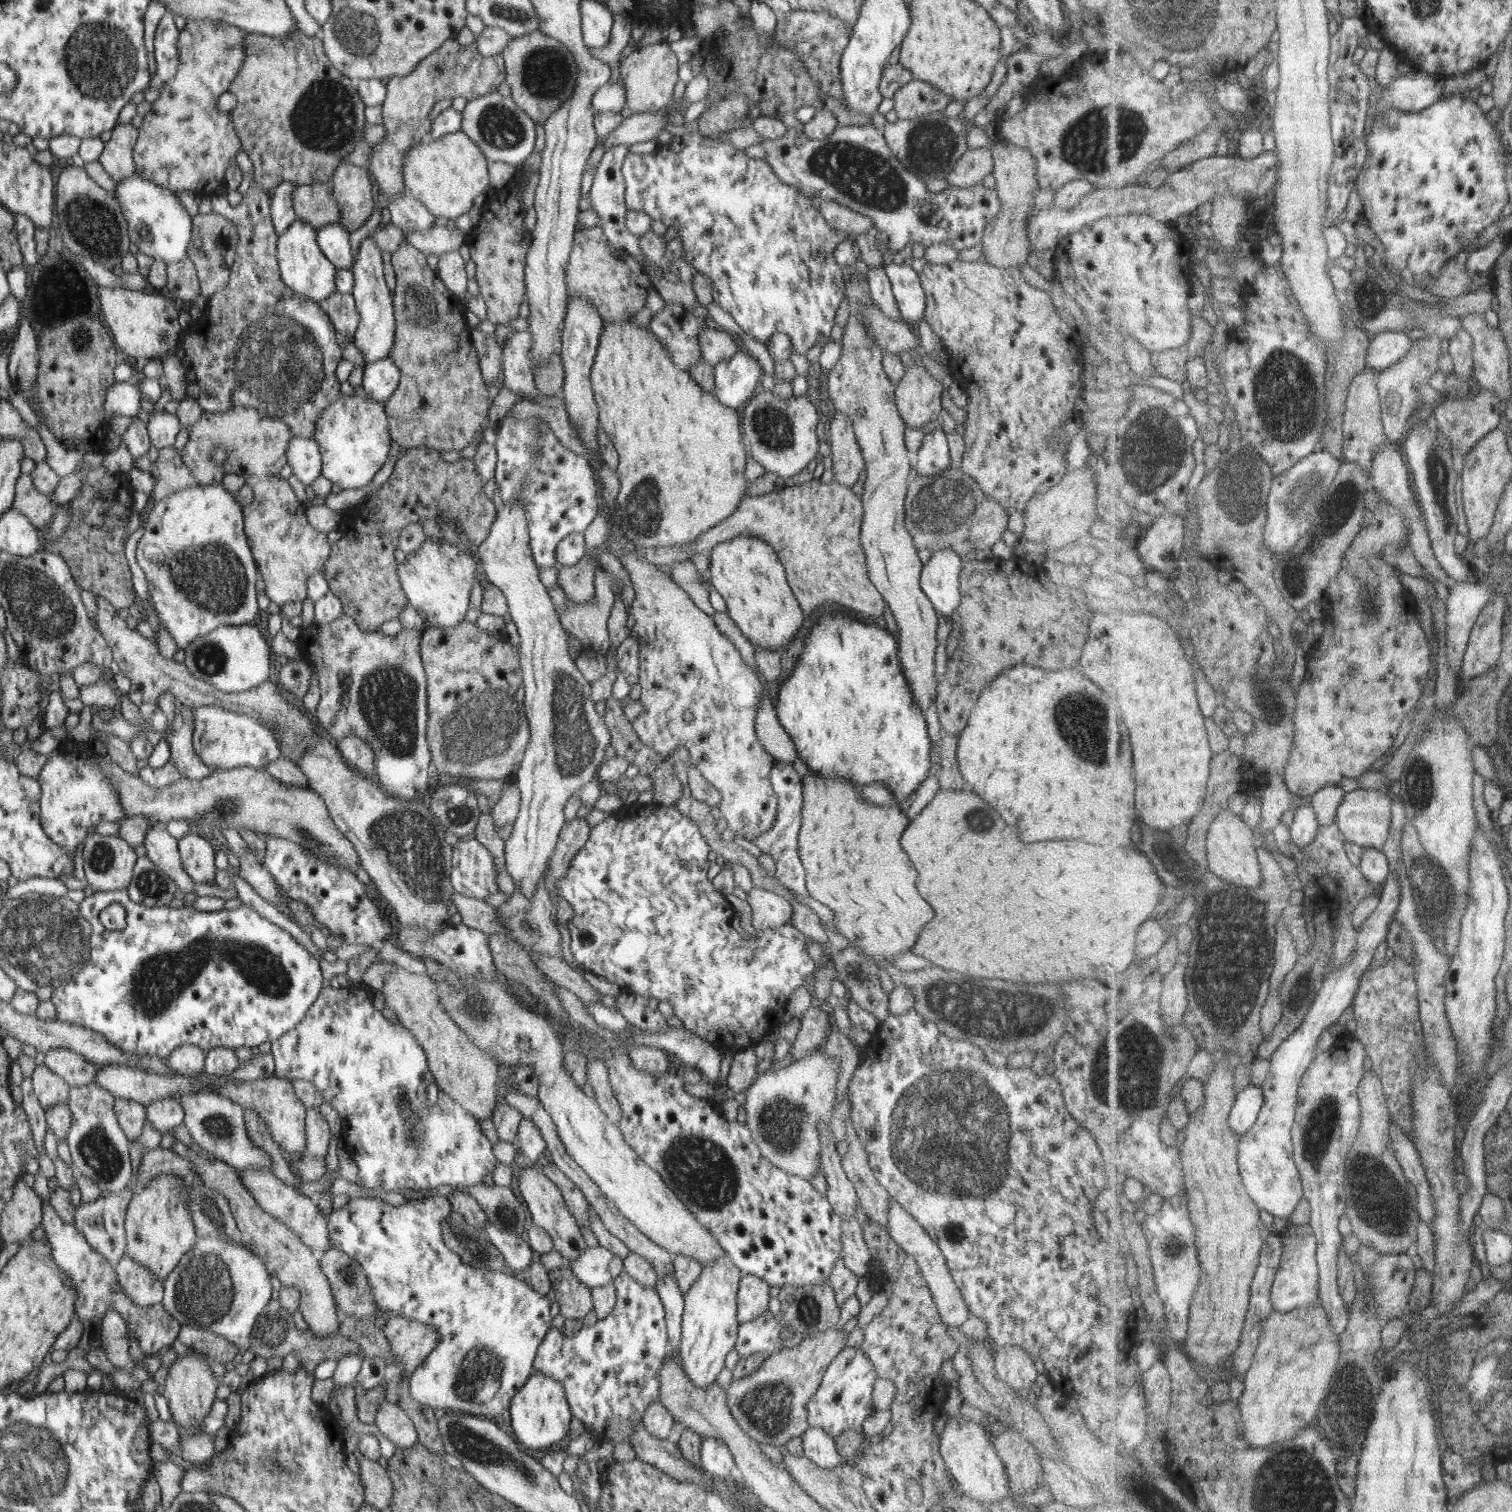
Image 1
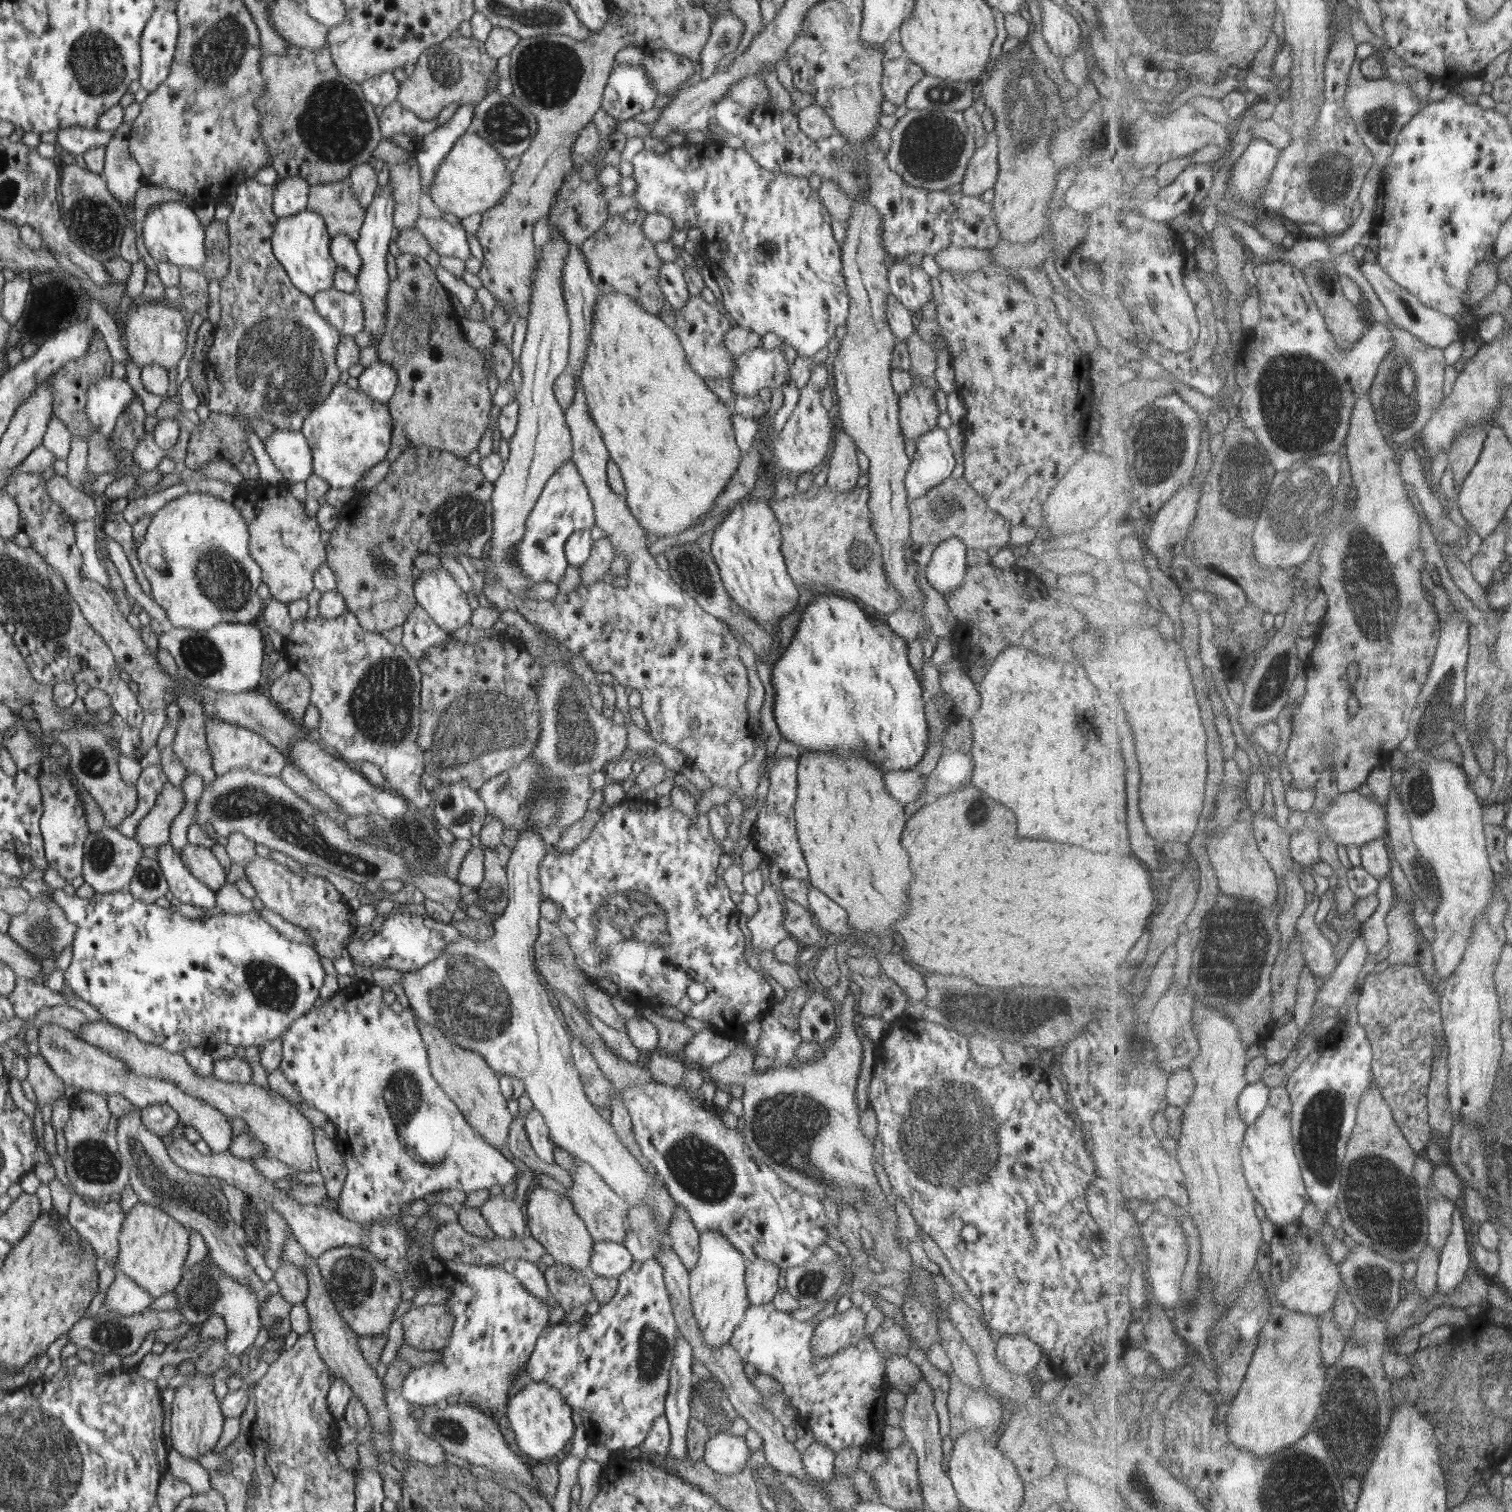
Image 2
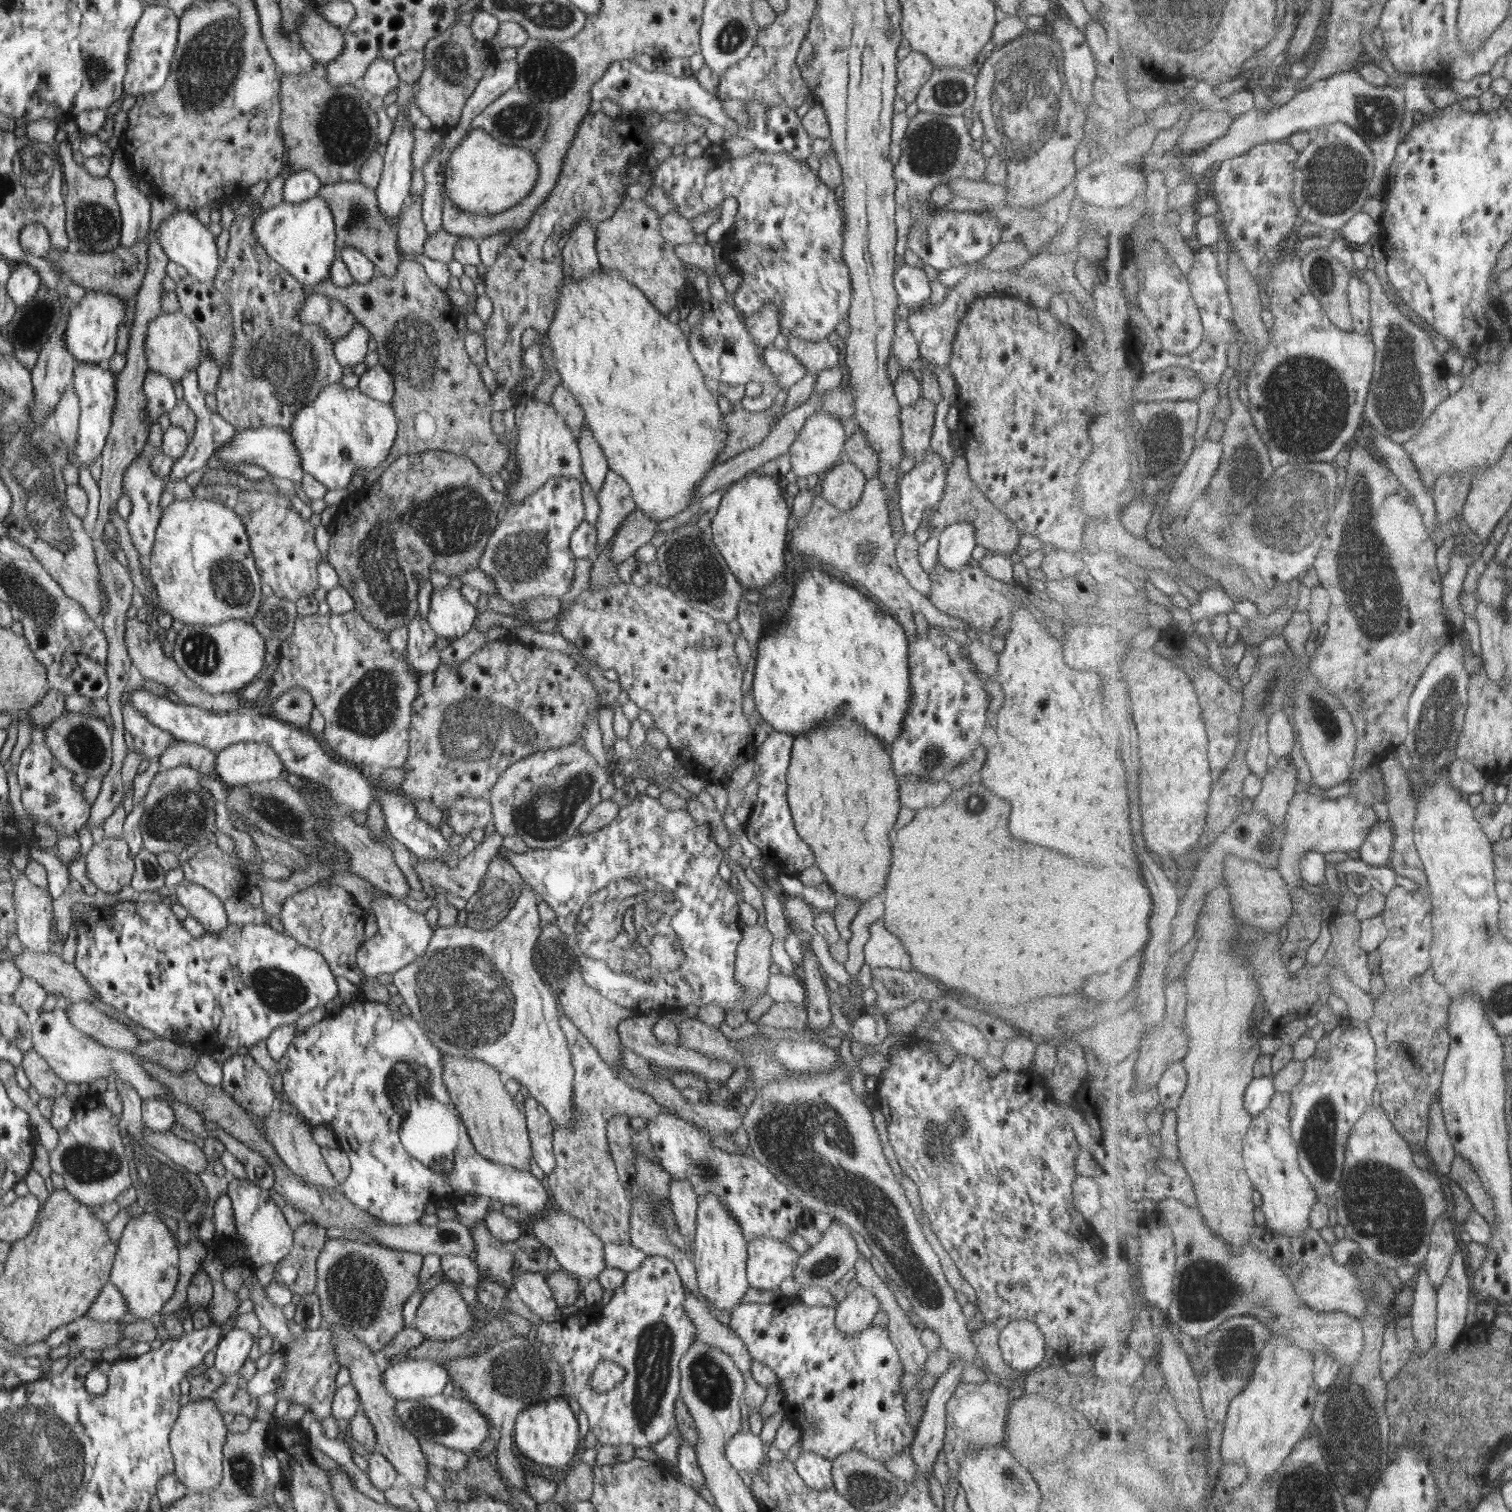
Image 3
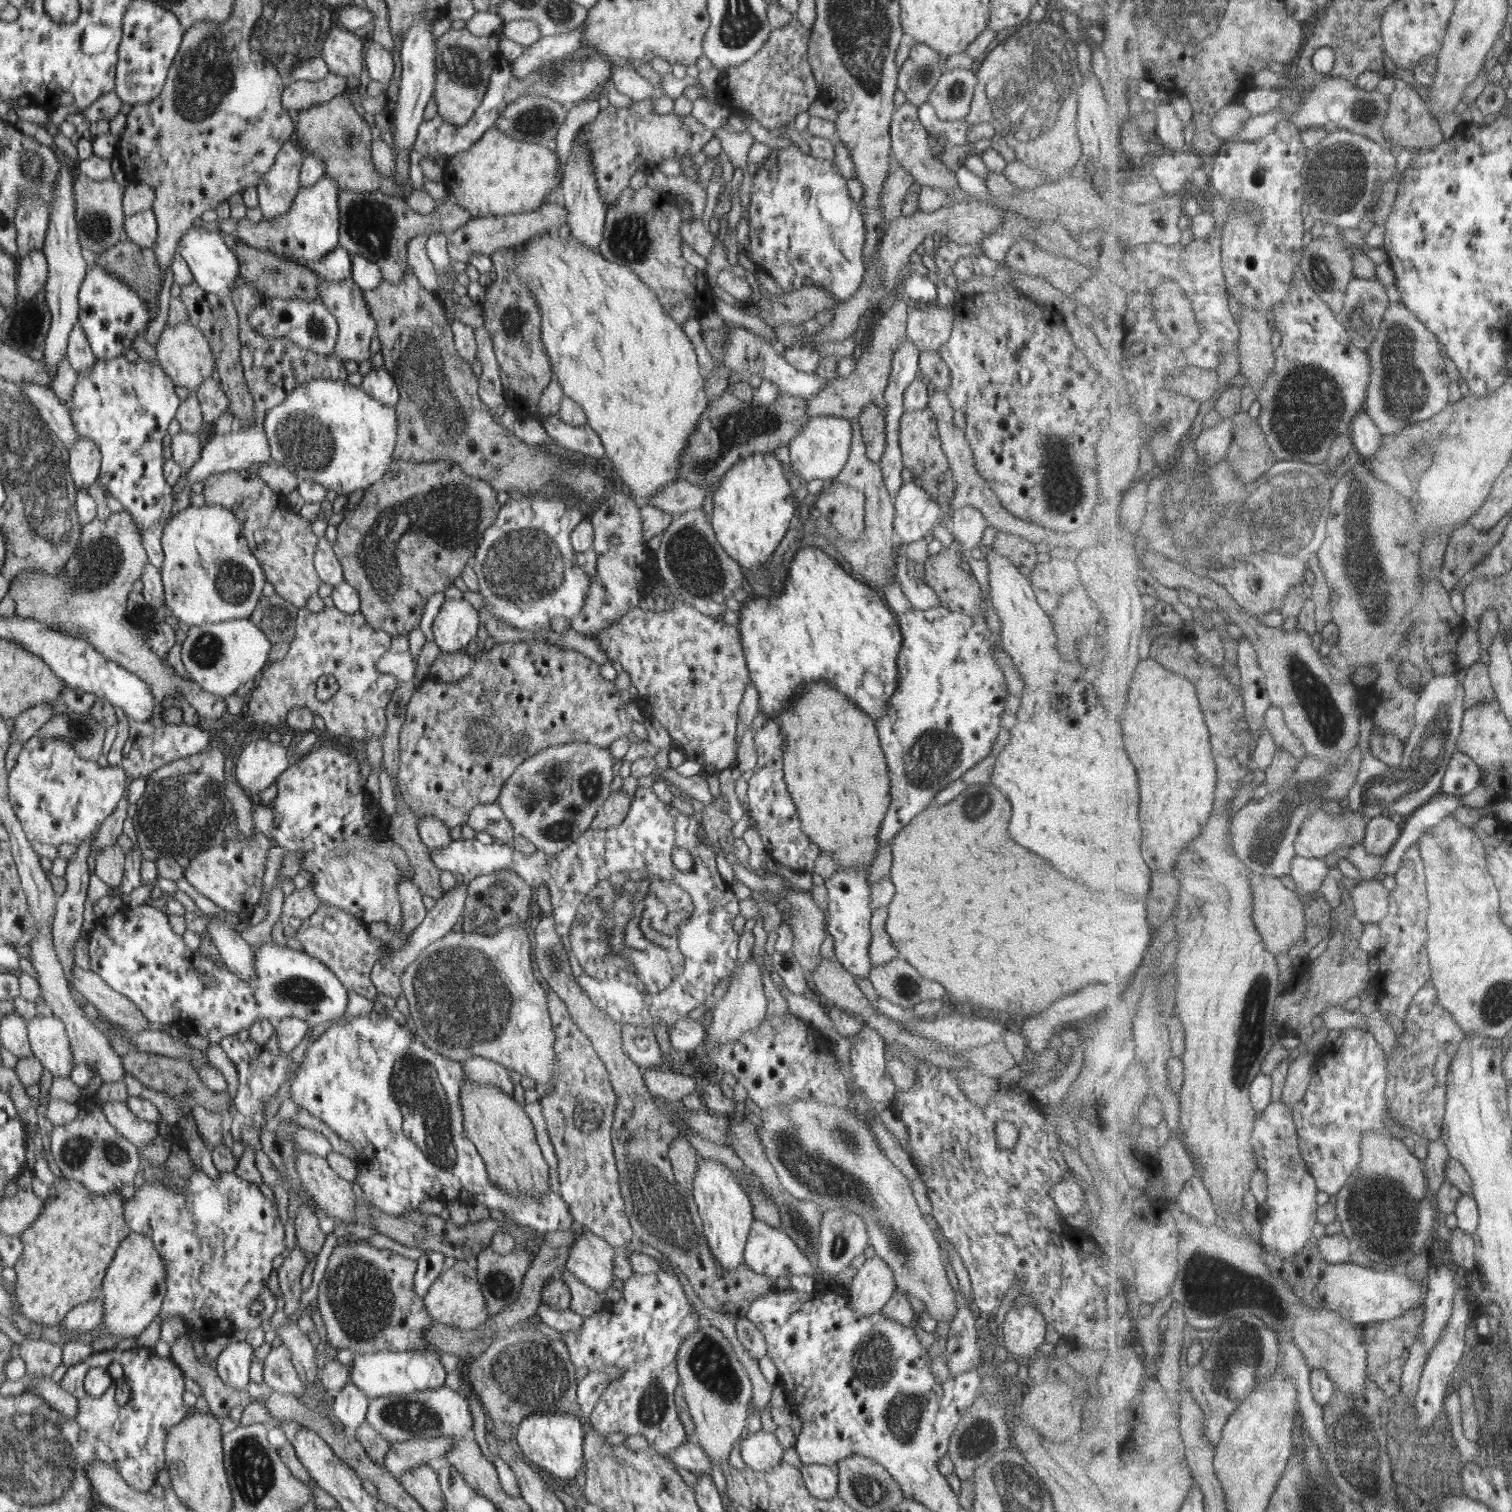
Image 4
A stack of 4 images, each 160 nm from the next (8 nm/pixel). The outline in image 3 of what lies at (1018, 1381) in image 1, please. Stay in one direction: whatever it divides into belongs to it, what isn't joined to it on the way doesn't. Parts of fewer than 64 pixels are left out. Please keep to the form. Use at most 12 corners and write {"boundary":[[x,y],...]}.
{"boundary":[[1031,1320],[999,1331],[1005,1364],[1029,1373],[1045,1364],[1045,1336]]}

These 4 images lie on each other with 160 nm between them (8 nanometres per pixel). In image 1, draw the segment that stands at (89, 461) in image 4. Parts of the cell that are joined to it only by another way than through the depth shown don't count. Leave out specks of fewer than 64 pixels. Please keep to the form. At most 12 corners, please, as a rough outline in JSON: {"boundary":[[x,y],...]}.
{"boundary":[[131,381],[108,388],[106,416],[134,418],[141,408]]}

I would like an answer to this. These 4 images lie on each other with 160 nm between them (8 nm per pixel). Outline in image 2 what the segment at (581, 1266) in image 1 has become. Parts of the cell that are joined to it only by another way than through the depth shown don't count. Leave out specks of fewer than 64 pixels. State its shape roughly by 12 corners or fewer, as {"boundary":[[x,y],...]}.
{"boundary":[[593,1242],[589,1266],[598,1276],[619,1277],[633,1265],[624,1243]]}

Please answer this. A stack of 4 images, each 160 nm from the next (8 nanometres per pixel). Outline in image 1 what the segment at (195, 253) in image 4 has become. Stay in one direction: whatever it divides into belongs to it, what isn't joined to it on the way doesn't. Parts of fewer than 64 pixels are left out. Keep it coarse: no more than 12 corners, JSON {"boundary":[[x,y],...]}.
{"boundary":[[135,173],[115,199],[141,253],[180,262],[192,216]]}

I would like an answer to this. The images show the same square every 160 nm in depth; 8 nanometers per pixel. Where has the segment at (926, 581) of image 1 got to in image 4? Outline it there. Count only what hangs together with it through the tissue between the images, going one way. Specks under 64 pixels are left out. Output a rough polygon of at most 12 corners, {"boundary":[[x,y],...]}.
{"boundary":[[980,510],[955,512],[949,527],[960,552],[981,546],[987,522]]}

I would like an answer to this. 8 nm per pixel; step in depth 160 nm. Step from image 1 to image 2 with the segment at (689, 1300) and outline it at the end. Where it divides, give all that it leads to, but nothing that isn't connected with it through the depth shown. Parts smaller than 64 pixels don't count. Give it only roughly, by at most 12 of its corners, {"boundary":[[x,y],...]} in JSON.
{"boundary":[[699,1234],[689,1293],[705,1343],[731,1340],[749,1307],[743,1254]]}

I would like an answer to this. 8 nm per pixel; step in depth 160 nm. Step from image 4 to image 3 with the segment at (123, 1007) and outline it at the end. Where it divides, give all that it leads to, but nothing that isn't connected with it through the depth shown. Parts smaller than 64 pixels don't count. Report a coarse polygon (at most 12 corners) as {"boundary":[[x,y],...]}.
{"boundary":[[22,945],[14,965],[70,1005],[100,1001],[84,975],[54,953]]}

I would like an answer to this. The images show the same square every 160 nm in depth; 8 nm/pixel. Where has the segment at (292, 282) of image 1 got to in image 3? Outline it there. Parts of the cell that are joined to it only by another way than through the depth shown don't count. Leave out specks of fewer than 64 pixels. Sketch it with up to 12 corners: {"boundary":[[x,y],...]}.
{"boundary":[[320,195],[260,213],[253,233],[311,292],[338,256]]}

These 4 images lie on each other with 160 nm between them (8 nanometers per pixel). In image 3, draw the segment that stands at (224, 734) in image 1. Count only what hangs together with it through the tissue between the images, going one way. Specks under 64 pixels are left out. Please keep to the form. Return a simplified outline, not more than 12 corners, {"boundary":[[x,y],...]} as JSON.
{"boundary":[[270,742],[220,751],[217,777],[229,786],[278,779]]}

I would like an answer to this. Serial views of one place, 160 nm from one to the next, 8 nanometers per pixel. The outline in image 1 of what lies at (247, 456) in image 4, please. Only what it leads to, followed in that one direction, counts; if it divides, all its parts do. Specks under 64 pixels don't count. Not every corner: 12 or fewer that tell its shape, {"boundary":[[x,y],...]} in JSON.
{"boundary":[[292,437],[286,460],[305,486],[321,476],[321,454],[311,438]]}

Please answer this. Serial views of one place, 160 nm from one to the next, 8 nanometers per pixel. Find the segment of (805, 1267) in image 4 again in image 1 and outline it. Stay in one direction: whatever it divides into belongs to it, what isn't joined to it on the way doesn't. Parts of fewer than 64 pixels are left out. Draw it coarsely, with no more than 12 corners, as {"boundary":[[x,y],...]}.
{"boundary":[[743,1274],[737,1292],[739,1324],[768,1311],[770,1285]]}

